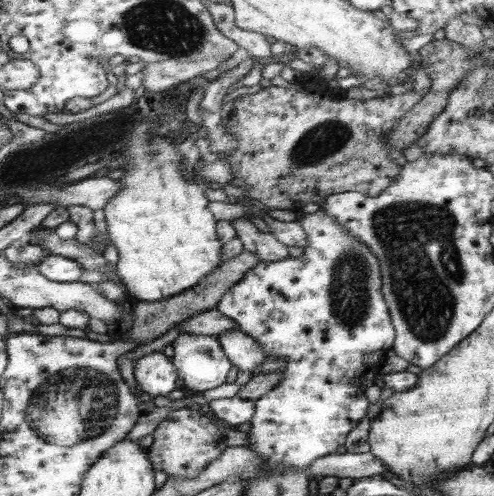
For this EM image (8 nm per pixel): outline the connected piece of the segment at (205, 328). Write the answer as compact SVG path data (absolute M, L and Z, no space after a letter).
M217 308L195 314L180 324L180 333L196 333L215 337L223 332L238 329L238 323L224 316Z

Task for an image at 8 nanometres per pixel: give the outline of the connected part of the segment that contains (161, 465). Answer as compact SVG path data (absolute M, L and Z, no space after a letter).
M196 406L172 411L152 433L154 441L147 450L153 469L164 470L167 478L195 478L227 447L218 428Z

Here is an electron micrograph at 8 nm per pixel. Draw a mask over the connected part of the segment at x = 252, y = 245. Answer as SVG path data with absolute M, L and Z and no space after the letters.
M236 219L231 223L242 241L243 250L253 252L260 261L278 262L290 258L288 247L280 242L272 233L264 233L249 220Z

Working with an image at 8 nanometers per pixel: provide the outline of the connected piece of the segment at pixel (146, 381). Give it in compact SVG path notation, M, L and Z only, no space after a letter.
M163 352L144 355L134 362L135 380L151 397L166 396L176 388L176 367Z

